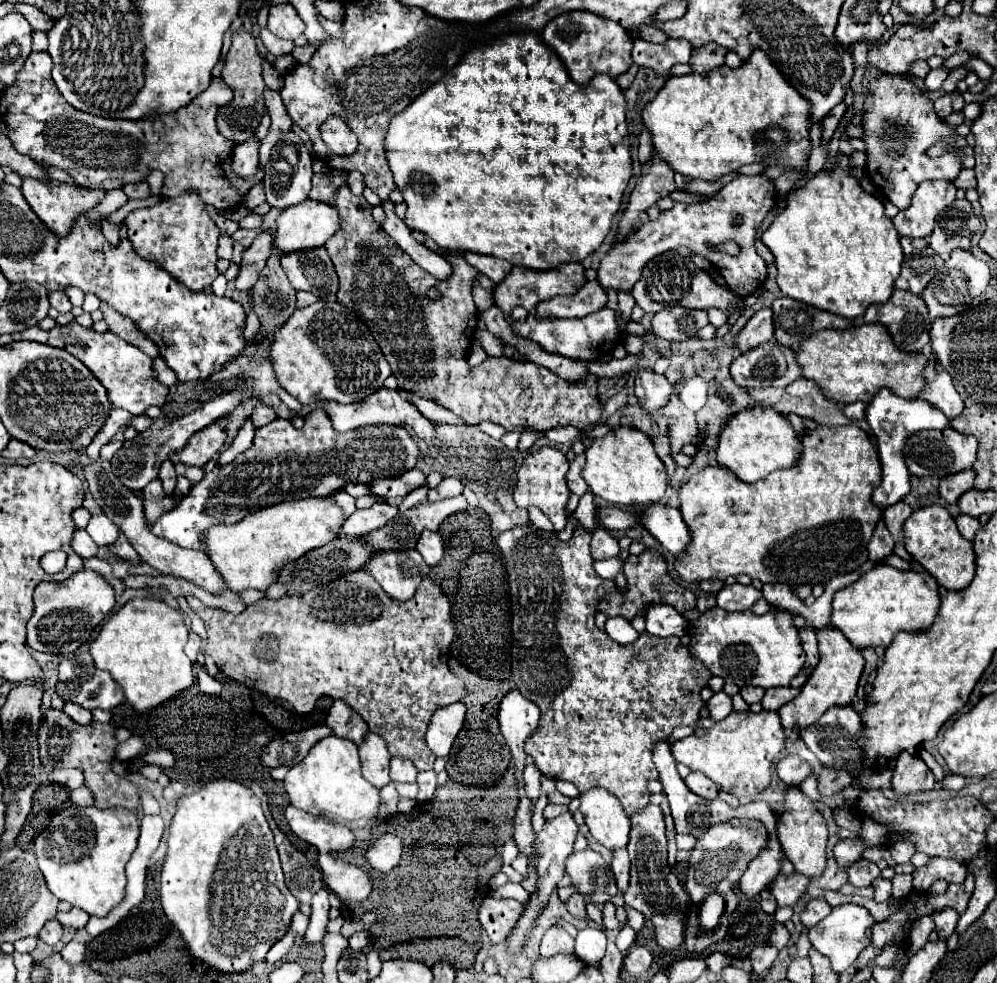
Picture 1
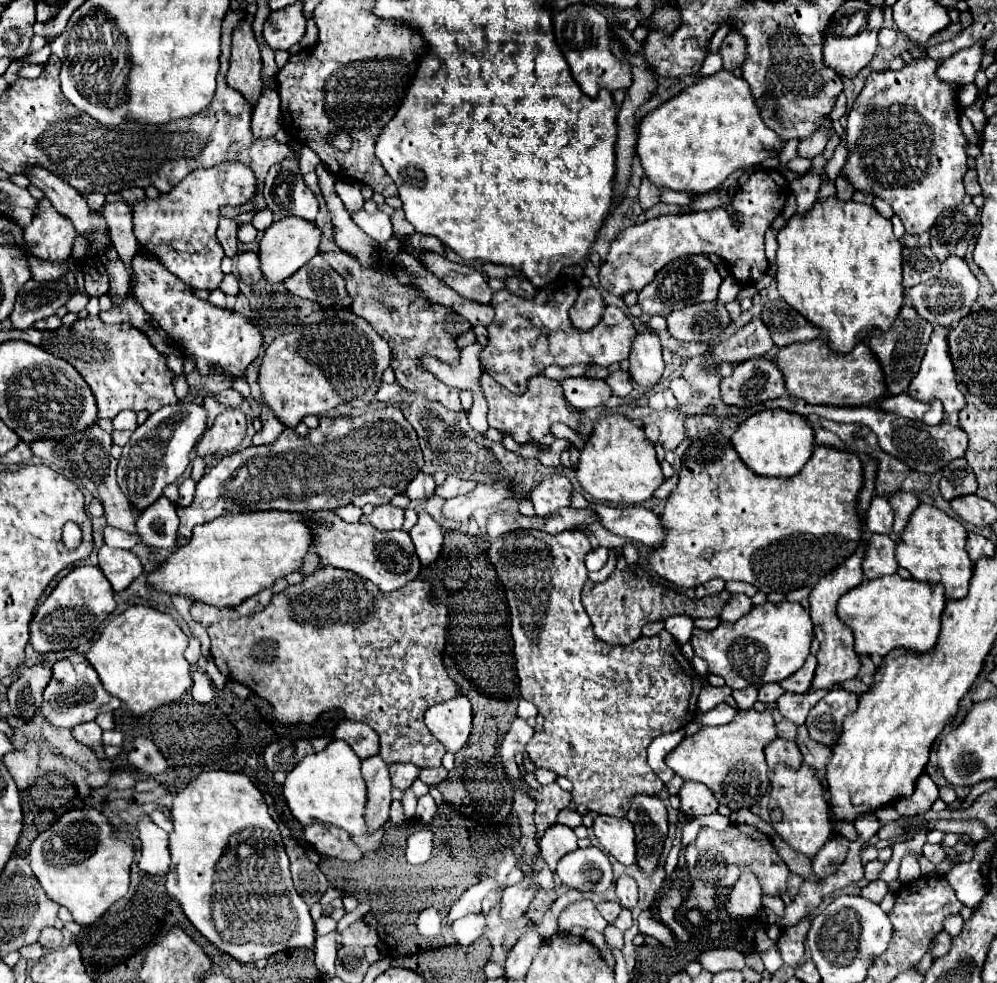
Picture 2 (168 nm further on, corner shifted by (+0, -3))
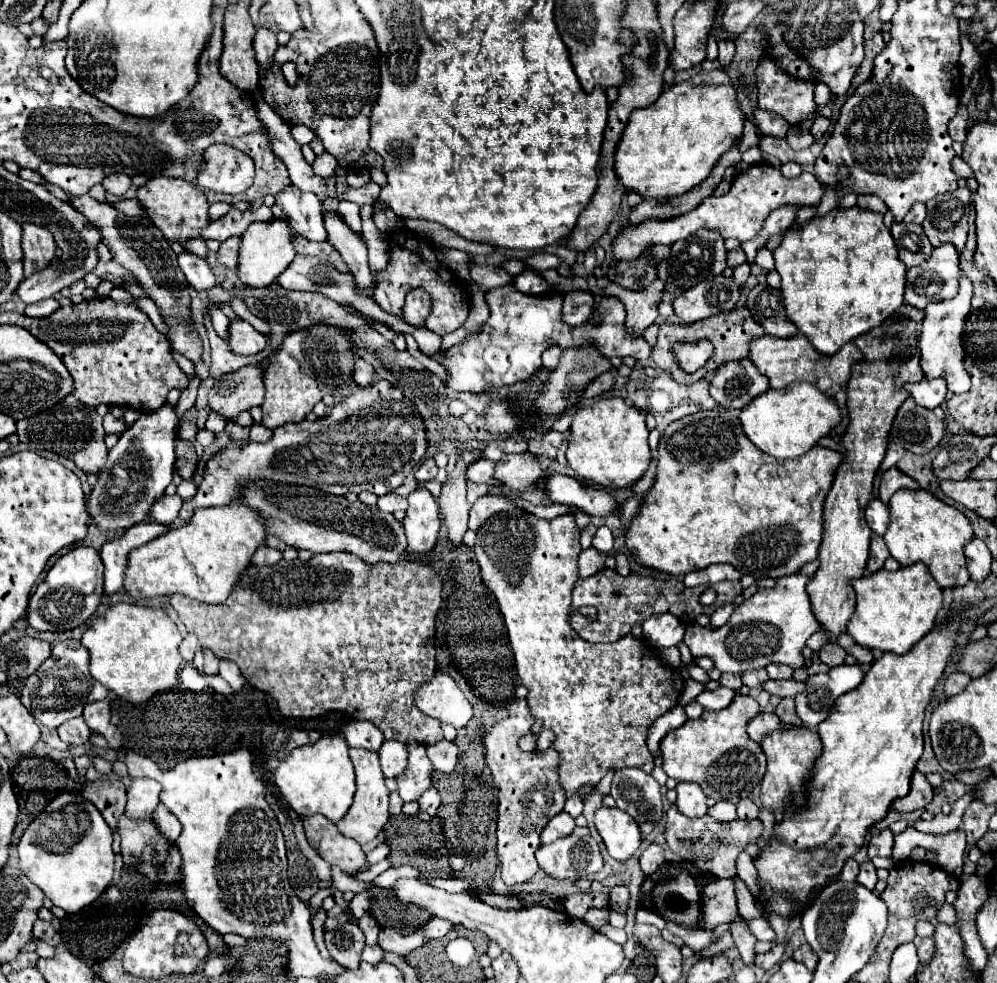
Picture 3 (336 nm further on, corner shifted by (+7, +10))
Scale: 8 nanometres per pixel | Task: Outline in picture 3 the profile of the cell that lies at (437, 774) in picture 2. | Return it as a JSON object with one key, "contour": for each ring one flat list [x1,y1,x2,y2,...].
{"contour":[[447,740,437,742,435,746,427,746,427,756,429,756,433,768,437,772,443,772,443,774,453,772,455,764,457,764,457,754,459,754,457,746,453,742,447,742]]}

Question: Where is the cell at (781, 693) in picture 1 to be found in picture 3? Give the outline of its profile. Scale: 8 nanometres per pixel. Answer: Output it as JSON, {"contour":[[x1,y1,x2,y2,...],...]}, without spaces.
{"contour":[[751,670,751,672,743,674,741,678,743,678,743,684,749,686,749,688,761,688,769,680,765,670]]}

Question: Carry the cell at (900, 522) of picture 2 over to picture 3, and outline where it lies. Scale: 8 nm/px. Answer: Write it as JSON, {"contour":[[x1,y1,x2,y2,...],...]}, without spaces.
{"contour":[[889,468,887,472,883,472,881,478,881,486,879,486,879,500,883,504,889,504,889,498,901,490,901,488,909,488,909,490,917,490,919,484,915,480,911,480,909,476,905,476,903,472,899,472,897,468]]}

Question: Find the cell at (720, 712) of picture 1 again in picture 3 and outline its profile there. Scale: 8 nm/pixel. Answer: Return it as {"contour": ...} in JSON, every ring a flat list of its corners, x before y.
{"contour":[[719,686,717,690,705,690,701,692,693,702,701,704,705,710,723,710,731,704,731,700,735,698,733,690,727,690,723,686]]}

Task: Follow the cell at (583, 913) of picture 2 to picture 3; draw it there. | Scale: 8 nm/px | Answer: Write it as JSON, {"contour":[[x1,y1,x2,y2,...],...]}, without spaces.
{"contour":[[589,908,587,914,585,914,585,922,589,926,593,926,595,930,599,930,605,922,607,922,607,916,609,916,609,910,601,910,601,908]]}

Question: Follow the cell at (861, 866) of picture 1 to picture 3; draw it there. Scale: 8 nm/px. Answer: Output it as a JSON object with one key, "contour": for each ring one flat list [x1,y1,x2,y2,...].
{"contour":[[881,830,869,842,869,858,891,856,891,848,893,848,893,834,891,834,891,830]]}

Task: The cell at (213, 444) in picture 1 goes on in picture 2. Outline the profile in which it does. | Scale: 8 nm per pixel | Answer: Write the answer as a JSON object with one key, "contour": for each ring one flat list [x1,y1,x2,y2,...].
{"contour":[[228,407,222,415,216,417,212,427,204,431,202,439,196,445,198,455,206,457,208,453,216,453,222,457,234,453,246,435,246,423,248,419,240,409]]}

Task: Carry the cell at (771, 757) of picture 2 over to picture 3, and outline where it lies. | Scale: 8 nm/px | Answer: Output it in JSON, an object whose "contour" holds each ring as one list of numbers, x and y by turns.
{"contour":[[761,712,761,714,757,714,757,716,749,722,747,732,749,732,749,736,751,736,755,742,761,742,767,734,777,732,777,730,783,730,783,728,785,728,785,726,783,726,783,722,777,718,777,714,765,714,765,712]]}

